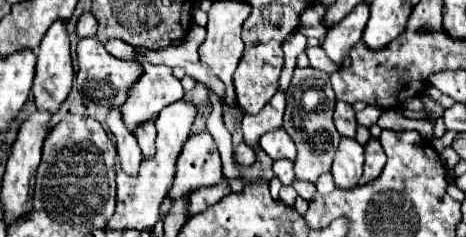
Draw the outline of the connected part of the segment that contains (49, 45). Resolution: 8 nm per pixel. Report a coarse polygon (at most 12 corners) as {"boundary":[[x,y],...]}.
{"boundary":[[57,20],[37,54],[33,98],[57,112],[73,82],[67,22]]}

